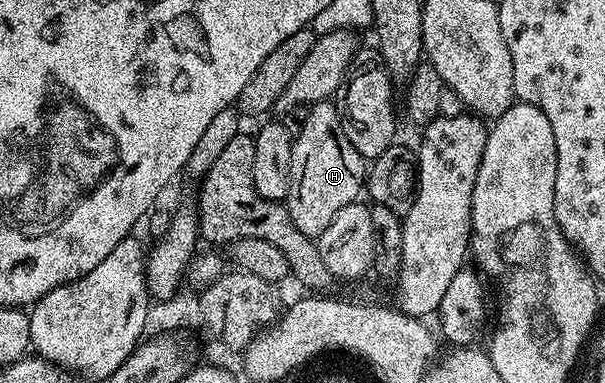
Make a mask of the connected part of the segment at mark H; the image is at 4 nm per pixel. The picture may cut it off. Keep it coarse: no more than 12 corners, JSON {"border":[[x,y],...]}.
{"border":[[333,100],[309,106],[284,202],[317,239],[367,172]]}

